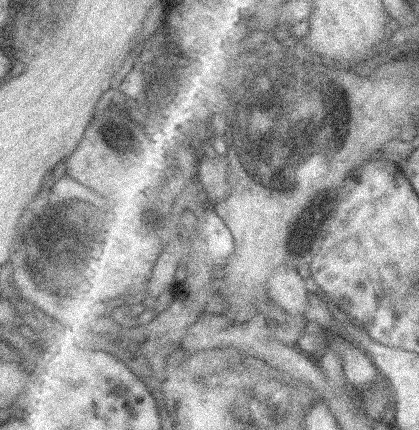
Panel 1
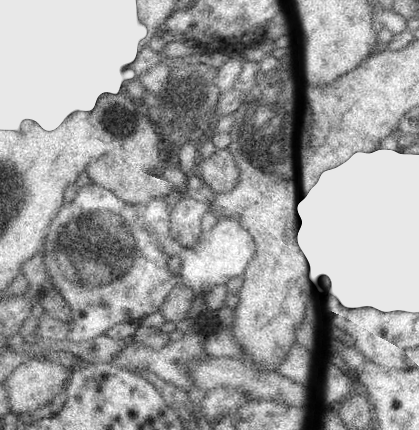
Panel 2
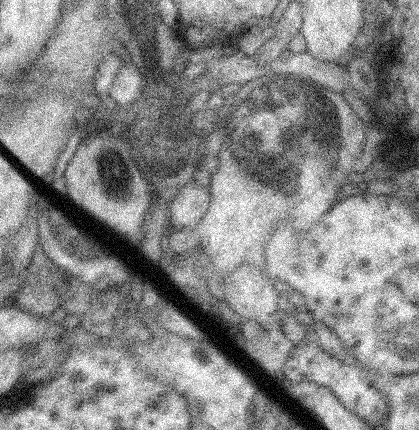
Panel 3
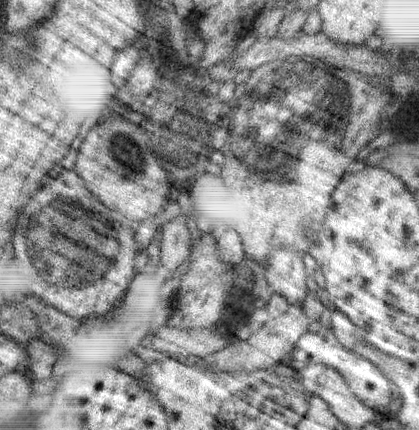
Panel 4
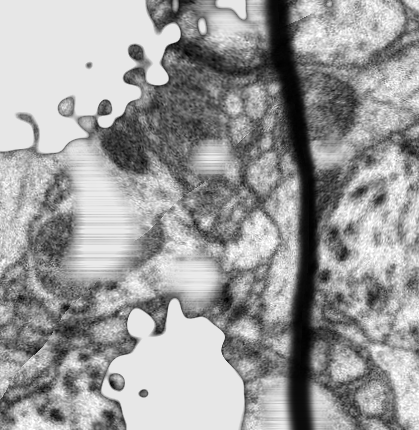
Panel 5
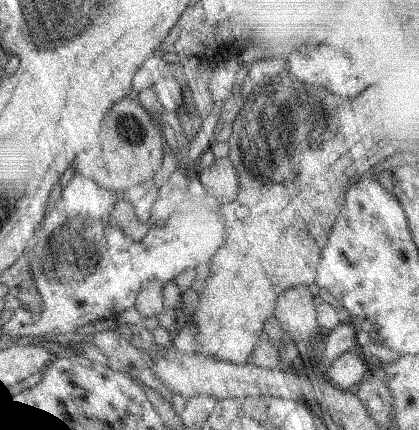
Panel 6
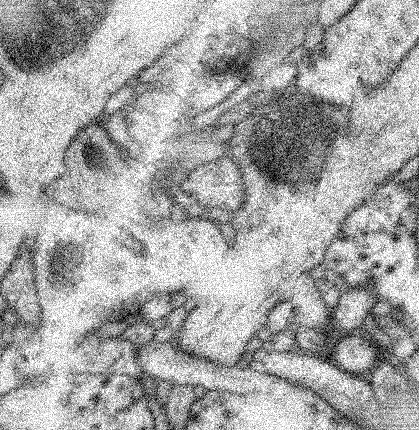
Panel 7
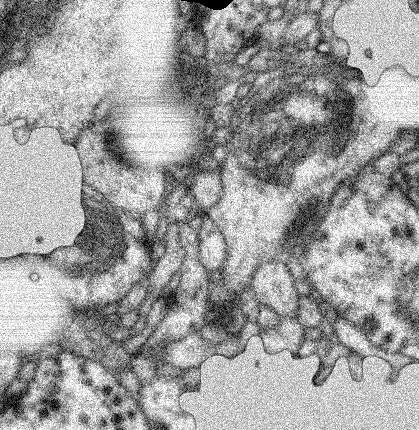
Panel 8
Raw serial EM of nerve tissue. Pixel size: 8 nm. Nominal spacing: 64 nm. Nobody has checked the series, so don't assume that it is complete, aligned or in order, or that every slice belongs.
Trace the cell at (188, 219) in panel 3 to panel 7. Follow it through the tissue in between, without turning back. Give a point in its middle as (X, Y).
(215, 182)

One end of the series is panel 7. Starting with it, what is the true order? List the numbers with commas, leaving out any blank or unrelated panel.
7, 6, 2, 5, 1, 8, 4, 3

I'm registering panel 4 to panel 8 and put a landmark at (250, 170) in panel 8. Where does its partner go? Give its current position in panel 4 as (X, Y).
(251, 171)

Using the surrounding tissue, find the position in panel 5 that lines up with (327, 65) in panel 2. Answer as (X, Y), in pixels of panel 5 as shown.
(366, 54)

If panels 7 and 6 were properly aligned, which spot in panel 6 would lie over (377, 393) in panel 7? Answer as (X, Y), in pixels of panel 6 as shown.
(363, 403)

